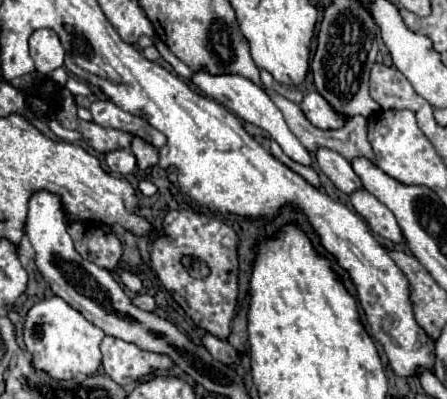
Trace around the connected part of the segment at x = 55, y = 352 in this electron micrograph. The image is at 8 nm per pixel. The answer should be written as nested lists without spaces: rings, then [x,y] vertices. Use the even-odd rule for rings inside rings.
[[[53,296],[41,300],[29,308],[23,328],[23,342],[31,354],[31,362],[37,370],[47,372],[55,380],[69,380],[77,374],[95,374],[101,366],[99,344],[103,340],[103,330],[71,308],[63,298]]]

